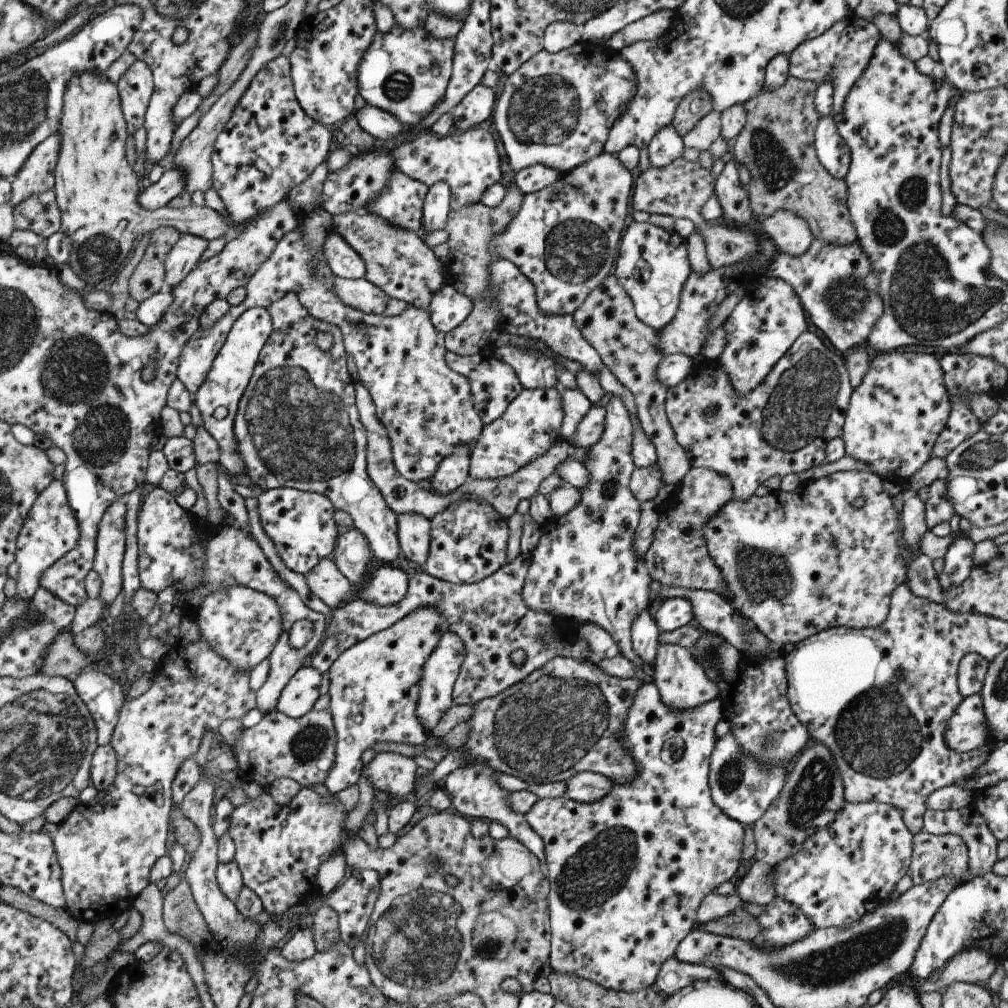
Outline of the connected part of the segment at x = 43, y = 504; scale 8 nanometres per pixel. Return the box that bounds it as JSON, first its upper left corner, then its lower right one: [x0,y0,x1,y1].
[14,479,78,601]

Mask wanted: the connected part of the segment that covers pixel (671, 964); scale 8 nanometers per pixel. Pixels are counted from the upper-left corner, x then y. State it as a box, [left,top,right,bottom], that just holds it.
[653,957,724,995]

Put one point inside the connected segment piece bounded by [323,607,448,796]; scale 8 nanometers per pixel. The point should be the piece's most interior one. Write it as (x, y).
(373, 695)

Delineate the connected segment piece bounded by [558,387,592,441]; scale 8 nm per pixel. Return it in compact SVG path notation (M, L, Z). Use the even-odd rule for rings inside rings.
M560 388L560 402L562 409L562 422L560 436L569 441L576 430L581 418L591 409L589 400L578 390Z

